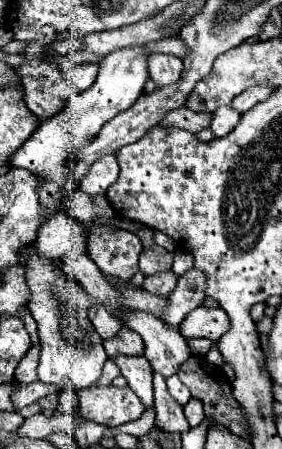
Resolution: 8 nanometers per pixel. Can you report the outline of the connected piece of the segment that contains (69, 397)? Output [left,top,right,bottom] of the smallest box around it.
[58,390,78,412]

